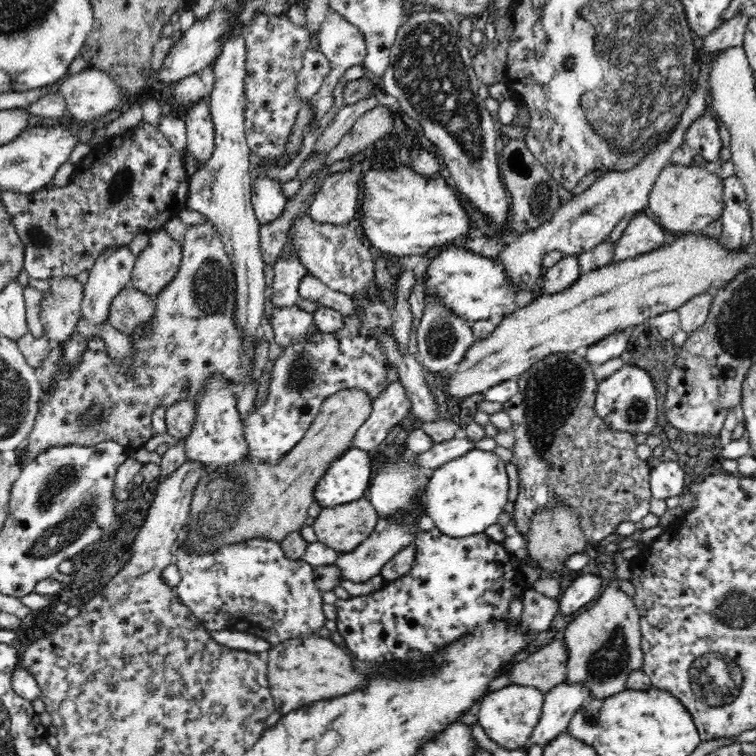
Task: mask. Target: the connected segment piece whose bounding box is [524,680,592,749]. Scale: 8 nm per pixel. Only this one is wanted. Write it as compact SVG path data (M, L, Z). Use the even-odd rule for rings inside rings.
M564 680L545 693L540 720L524 749L531 744L544 746L564 733L576 711L592 698L589 690L583 682Z

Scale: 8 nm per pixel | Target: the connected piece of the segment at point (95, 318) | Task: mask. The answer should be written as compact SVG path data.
M108 246L96 260L94 266L89 270L89 277L86 288L84 288L84 296L82 297L82 322L77 324L74 334L65 341L65 351L63 357L67 364L74 364L78 360L78 356L86 350L86 340L90 336L98 334L98 324L107 322L109 316L110 300L128 286L131 280L132 268L135 263L134 254L128 249L128 246Z

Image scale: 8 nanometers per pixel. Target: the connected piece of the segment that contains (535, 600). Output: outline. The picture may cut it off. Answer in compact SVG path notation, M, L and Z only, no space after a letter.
M529 589L523 595L523 604L521 626L529 630L531 634L536 634L536 632L539 634L542 630L548 630L559 610L558 598L548 598L534 589Z

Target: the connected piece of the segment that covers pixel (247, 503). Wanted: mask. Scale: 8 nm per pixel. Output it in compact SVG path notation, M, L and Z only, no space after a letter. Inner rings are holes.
M361 388L338 390L322 403L320 412L308 427L304 438L277 463L250 458L241 465L228 465L219 471L206 473L197 484L187 524L190 526L186 547L192 551L214 551L225 545L234 545L254 537L270 538L282 543L289 533L300 531L309 516L310 505L315 501L314 489L335 458L342 456L350 447L358 429L368 420L373 409L373 398Z

